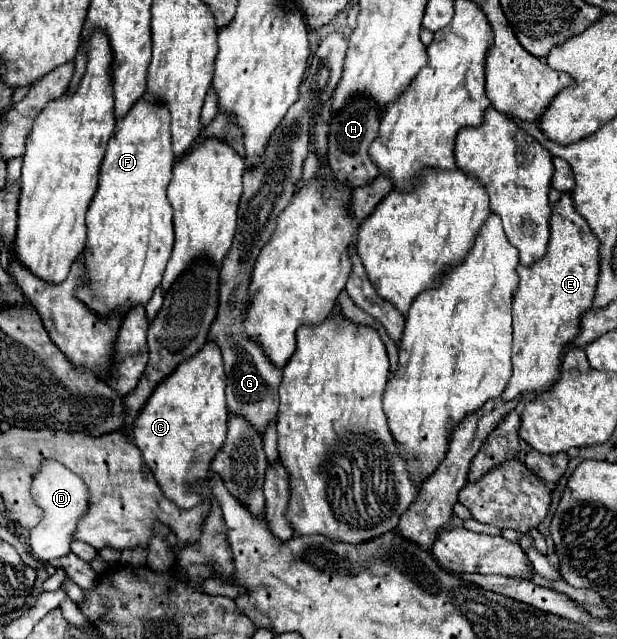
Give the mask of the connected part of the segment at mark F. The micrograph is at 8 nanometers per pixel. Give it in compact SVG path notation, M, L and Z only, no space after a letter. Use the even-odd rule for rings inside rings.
M146 95L140 97L136 101L136 105L132 105L132 111L128 111L124 117L118 117L116 119L116 129L108 141L108 149L106 149L106 157L102 161L102 167L100 167L100 183L98 183L98 191L90 203L90 209L88 209L88 215L86 215L86 227L88 227L88 241L86 241L86 267L88 267L88 277L90 277L90 283L88 287L80 287L78 291L78 299L82 299L92 311L104 315L104 313L110 313L112 309L118 309L118 307L134 307L134 305L140 305L140 303L148 303L154 289L160 285L162 281L162 275L164 275L164 269L166 269L166 261L172 253L172 245L174 245L174 231L172 231L172 207L170 207L170 201L166 197L166 187L170 183L170 177L172 177L172 163L174 163L174 153L172 153L172 143L170 143L170 111L168 111L168 105L164 101L154 101L154 99L148 99Z

